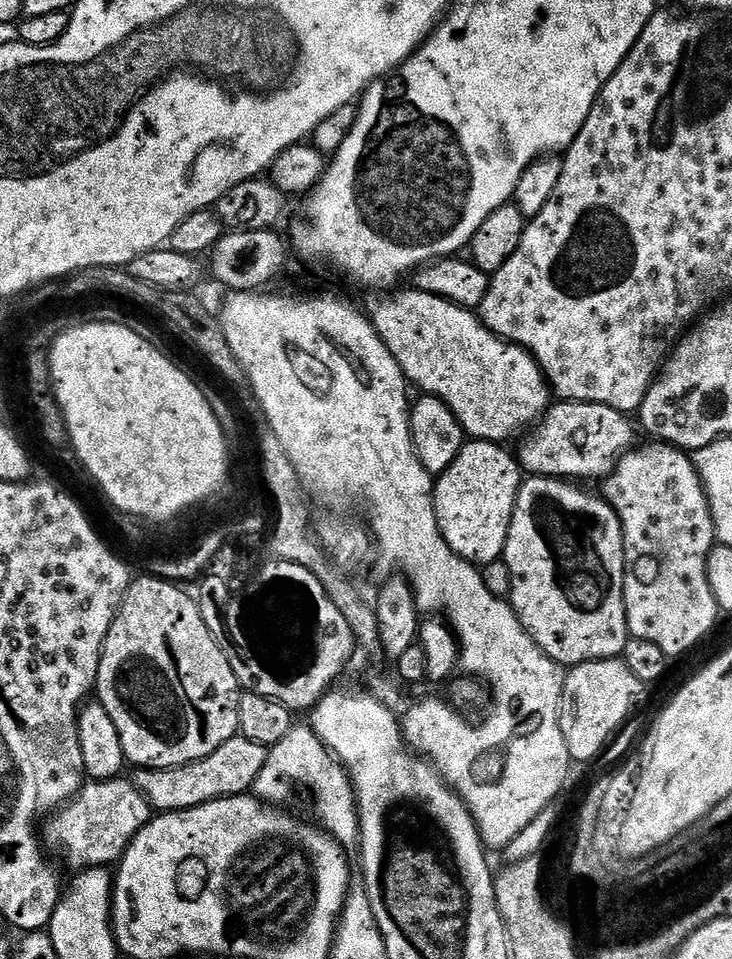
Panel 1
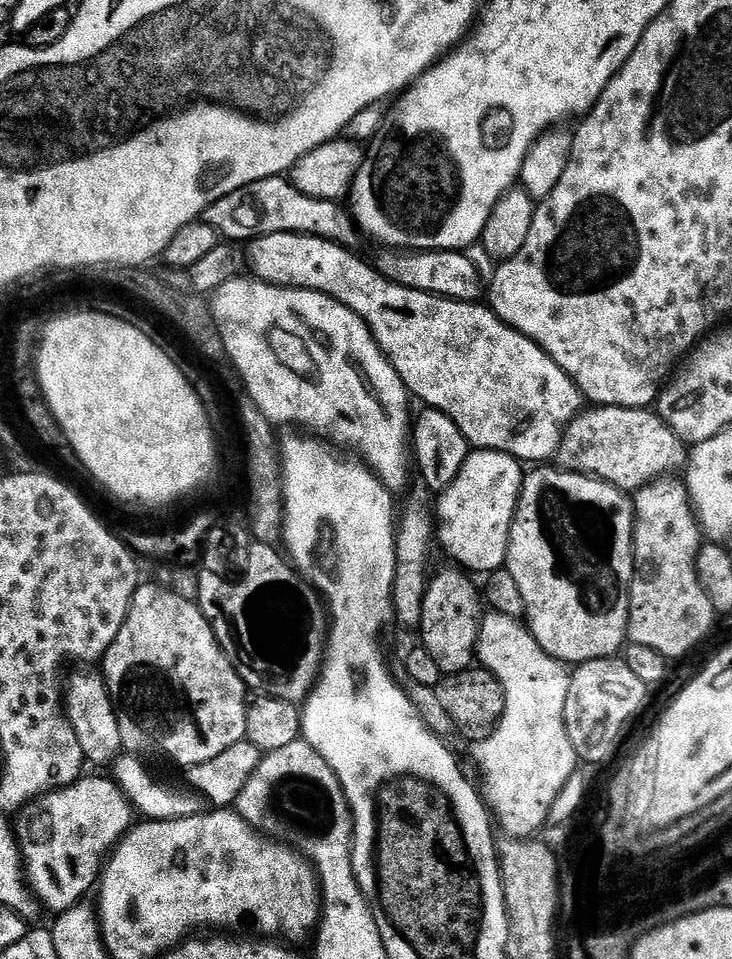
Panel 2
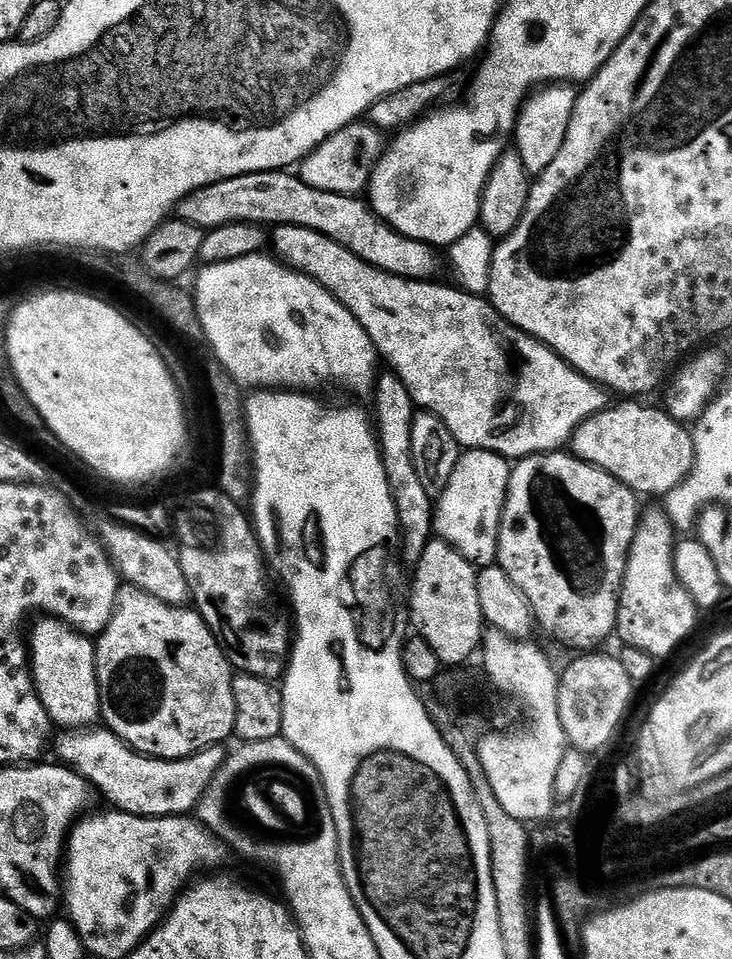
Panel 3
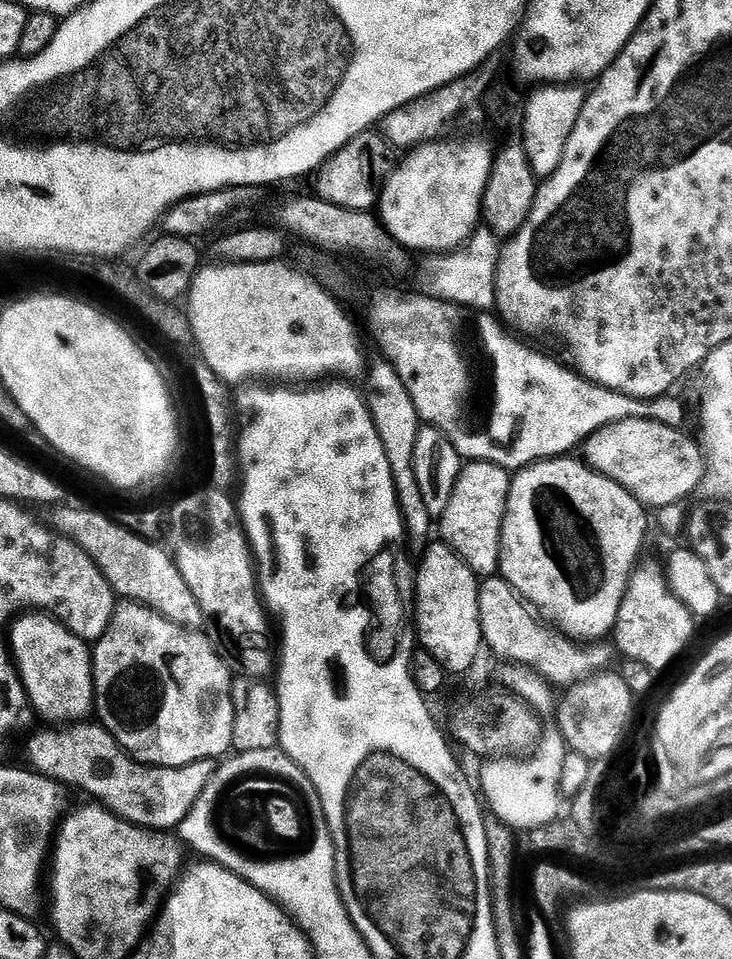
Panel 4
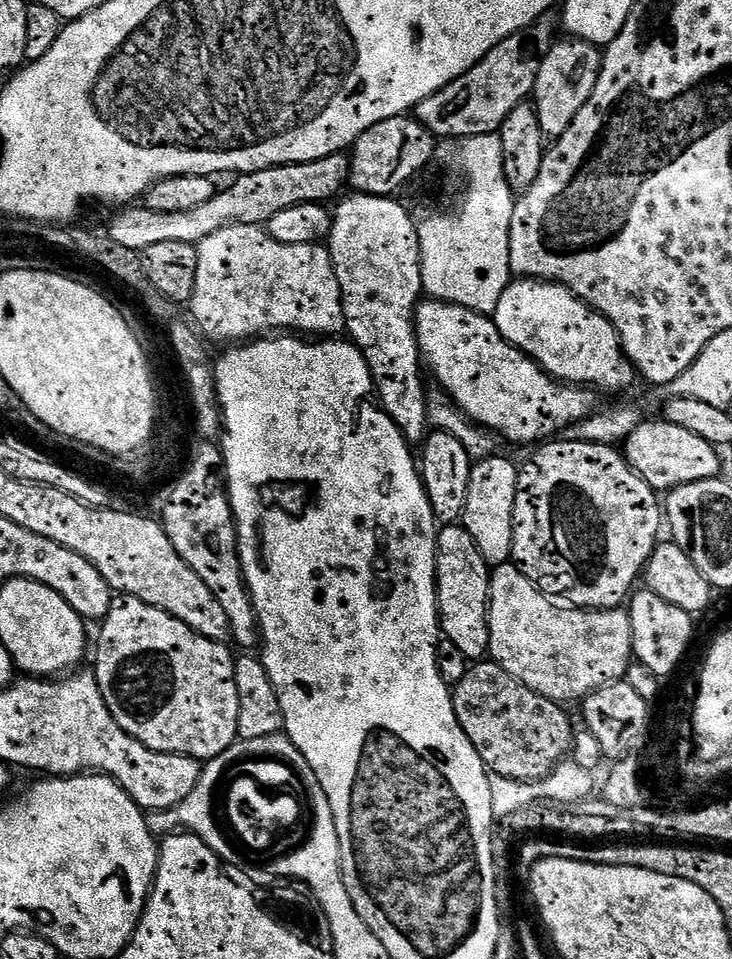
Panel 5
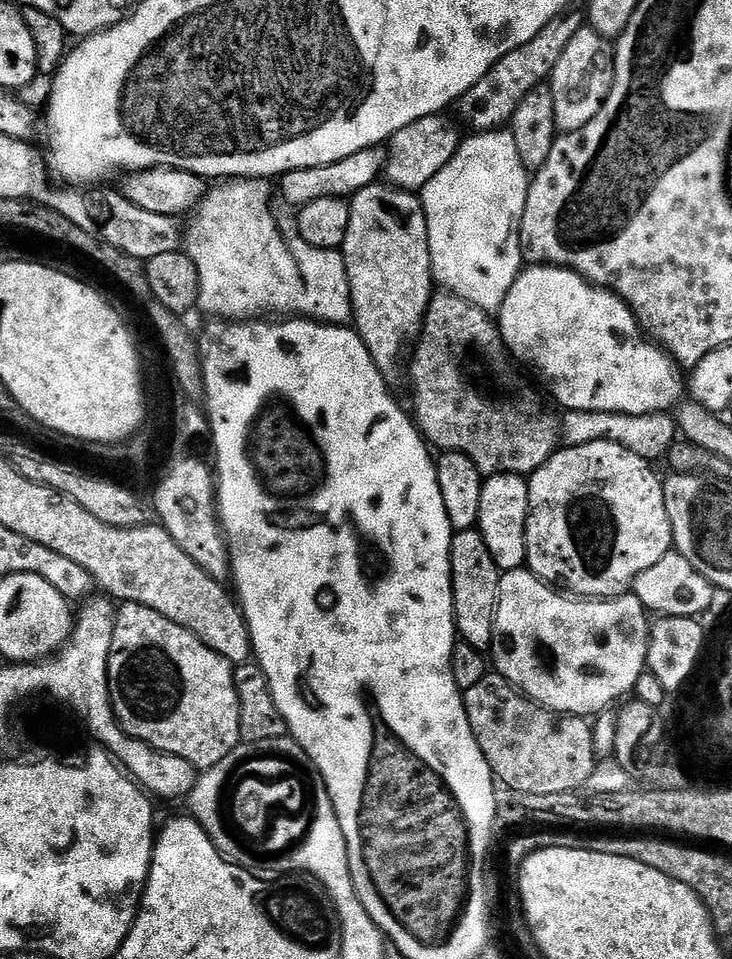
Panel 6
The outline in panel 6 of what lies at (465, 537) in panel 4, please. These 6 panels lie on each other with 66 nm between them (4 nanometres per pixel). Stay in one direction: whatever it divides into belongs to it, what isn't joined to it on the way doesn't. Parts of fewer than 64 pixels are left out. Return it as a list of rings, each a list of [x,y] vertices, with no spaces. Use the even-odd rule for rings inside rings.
[[[515,472],[492,474],[481,486],[480,506],[477,510],[478,531],[483,538],[496,568],[509,572],[525,567],[528,549],[524,542],[524,525],[528,520],[528,481]]]

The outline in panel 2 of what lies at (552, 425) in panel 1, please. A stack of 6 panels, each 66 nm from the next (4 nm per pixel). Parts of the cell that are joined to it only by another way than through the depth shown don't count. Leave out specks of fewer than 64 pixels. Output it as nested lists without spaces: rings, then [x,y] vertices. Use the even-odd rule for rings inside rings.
[[[592,406],[567,425],[554,460],[569,472],[594,476],[621,490],[639,490],[662,476],[676,474],[687,465],[689,449],[665,420],[646,408]]]

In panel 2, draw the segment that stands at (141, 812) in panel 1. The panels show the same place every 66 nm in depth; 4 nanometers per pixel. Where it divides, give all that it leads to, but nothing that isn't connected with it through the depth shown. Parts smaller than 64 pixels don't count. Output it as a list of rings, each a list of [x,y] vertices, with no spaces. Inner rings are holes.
[[[87,776],[74,781],[73,784],[67,784],[64,788],[45,792],[44,795],[31,800],[20,809],[14,820],[16,843],[20,845],[27,887],[31,895],[43,907],[45,904],[52,914],[70,910],[79,903],[83,892],[97,887],[98,877],[110,853],[128,835],[134,824],[133,806],[123,790],[116,785],[115,779],[108,777],[107,780],[104,776]]]

